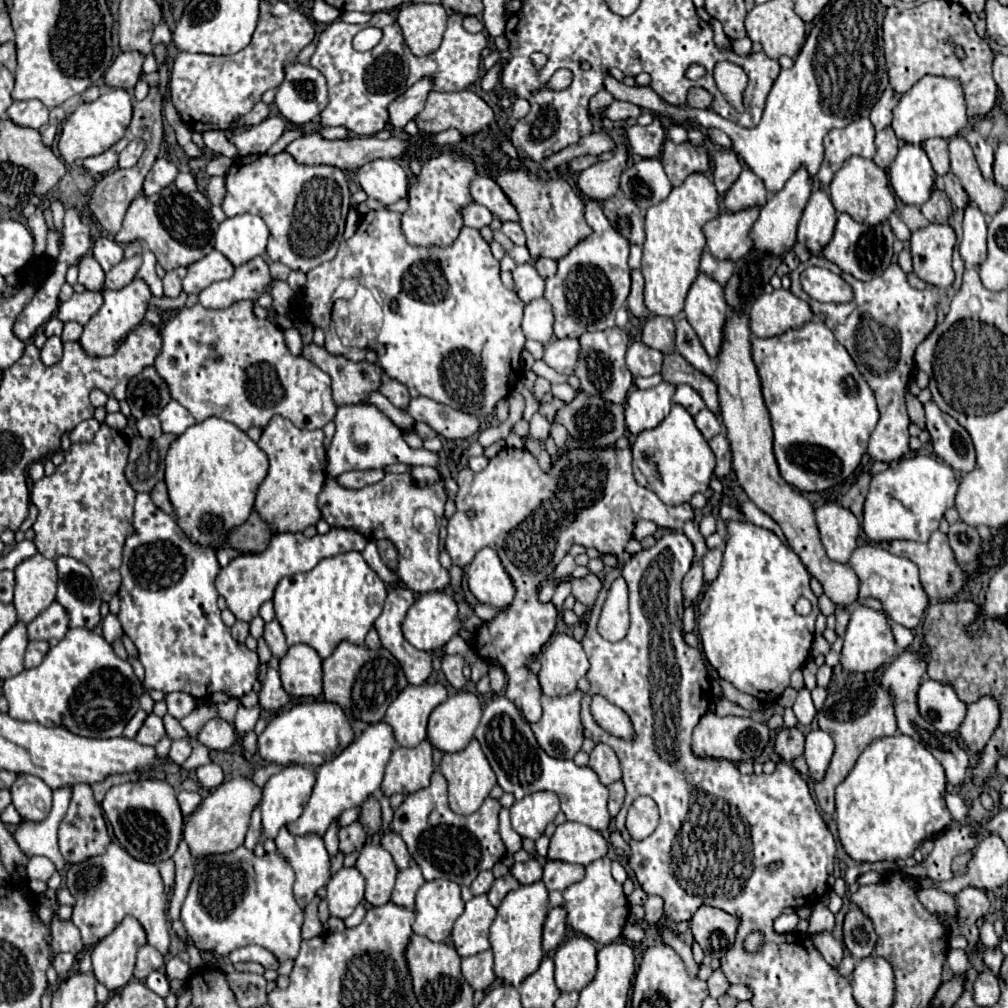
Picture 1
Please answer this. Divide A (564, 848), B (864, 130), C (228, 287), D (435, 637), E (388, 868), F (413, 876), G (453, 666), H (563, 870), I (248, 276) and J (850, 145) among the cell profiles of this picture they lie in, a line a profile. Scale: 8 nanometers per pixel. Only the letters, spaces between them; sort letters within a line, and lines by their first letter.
A
B J
C I
D
E
F
G
H

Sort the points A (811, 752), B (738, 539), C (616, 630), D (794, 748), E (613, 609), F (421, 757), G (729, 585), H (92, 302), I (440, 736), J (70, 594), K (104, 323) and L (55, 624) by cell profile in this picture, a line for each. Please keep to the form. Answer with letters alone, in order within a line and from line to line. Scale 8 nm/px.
A
B G
C E
D
F
H
I
J
K
L

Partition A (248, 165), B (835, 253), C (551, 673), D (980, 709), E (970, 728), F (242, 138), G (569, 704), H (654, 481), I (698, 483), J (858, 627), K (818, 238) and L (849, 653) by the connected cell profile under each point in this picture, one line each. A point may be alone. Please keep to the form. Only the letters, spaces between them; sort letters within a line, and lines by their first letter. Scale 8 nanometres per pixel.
A
B
C
D E
F
G
H I
J L
K

